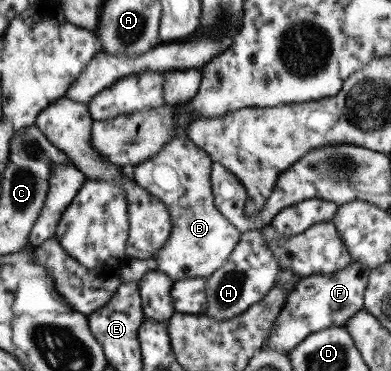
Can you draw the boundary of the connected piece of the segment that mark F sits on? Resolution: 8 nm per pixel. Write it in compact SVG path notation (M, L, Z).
M352 260L342 270L325 275L316 273L301 278L294 291L287 296L286 305L275 320L275 326L271 329L265 343L266 347L288 354L310 334L326 328L345 326L347 320L363 310L363 297L370 271L370 268L360 261Z

